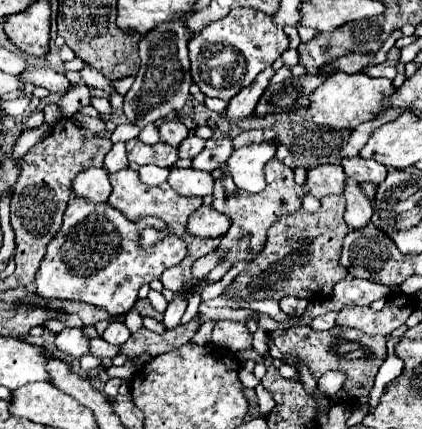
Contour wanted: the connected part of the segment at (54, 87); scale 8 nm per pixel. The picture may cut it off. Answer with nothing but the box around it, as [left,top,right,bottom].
[21,69,73,93]

